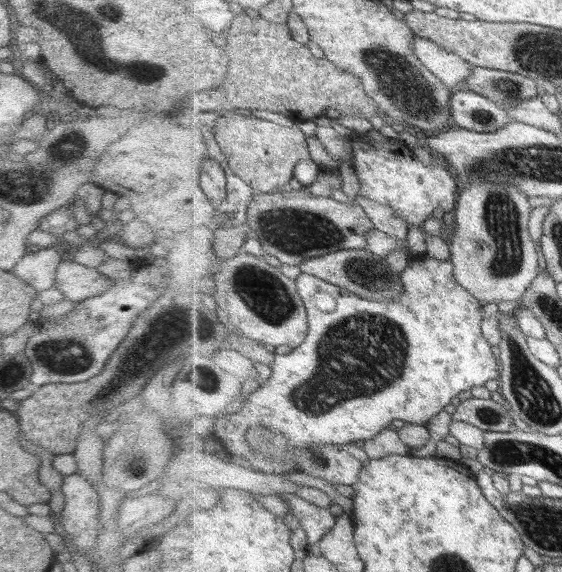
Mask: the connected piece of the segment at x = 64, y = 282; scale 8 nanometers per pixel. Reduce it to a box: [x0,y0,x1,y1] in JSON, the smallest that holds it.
[54,259,111,302]

